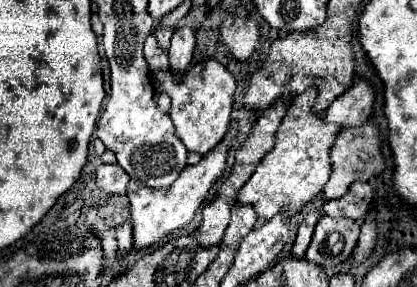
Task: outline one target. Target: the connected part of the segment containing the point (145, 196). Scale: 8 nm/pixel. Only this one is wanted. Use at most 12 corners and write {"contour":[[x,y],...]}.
{"contour":[[239,127],[169,189],[127,193],[137,249],[191,223]]}

